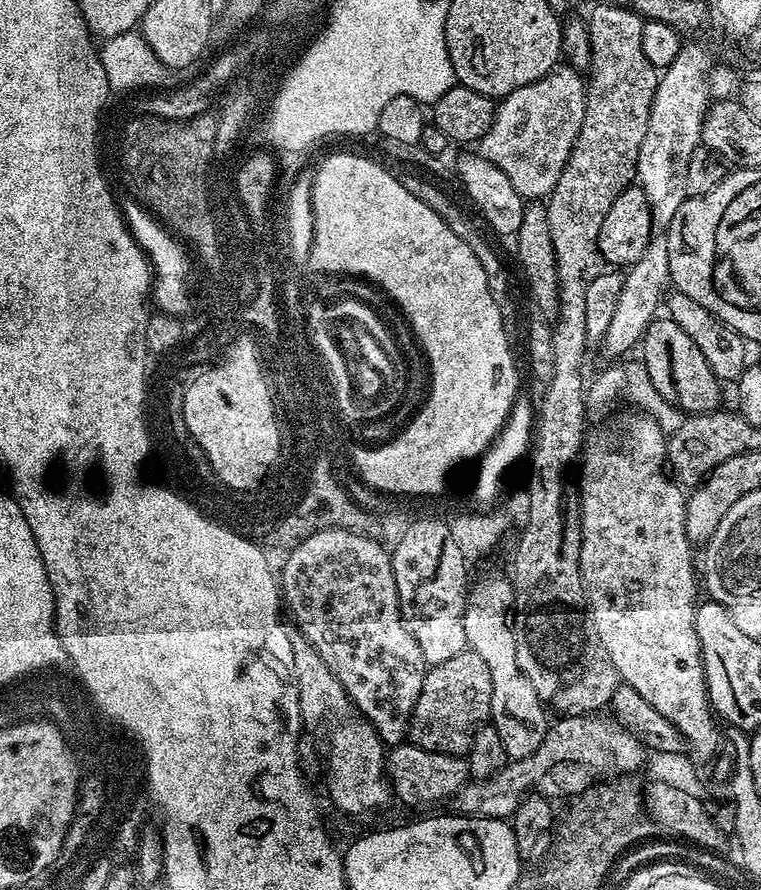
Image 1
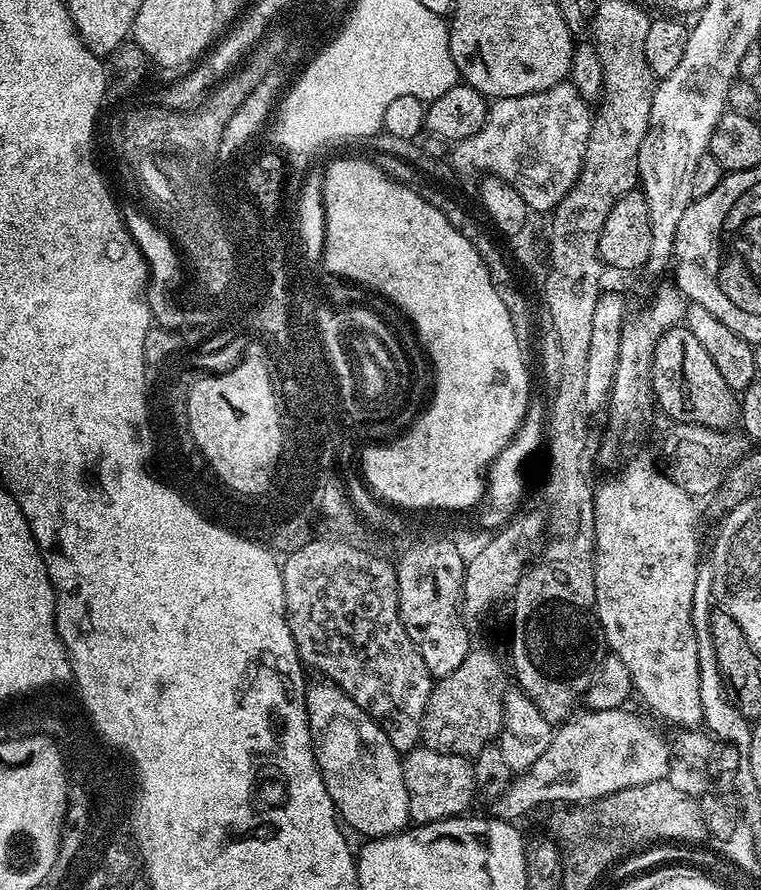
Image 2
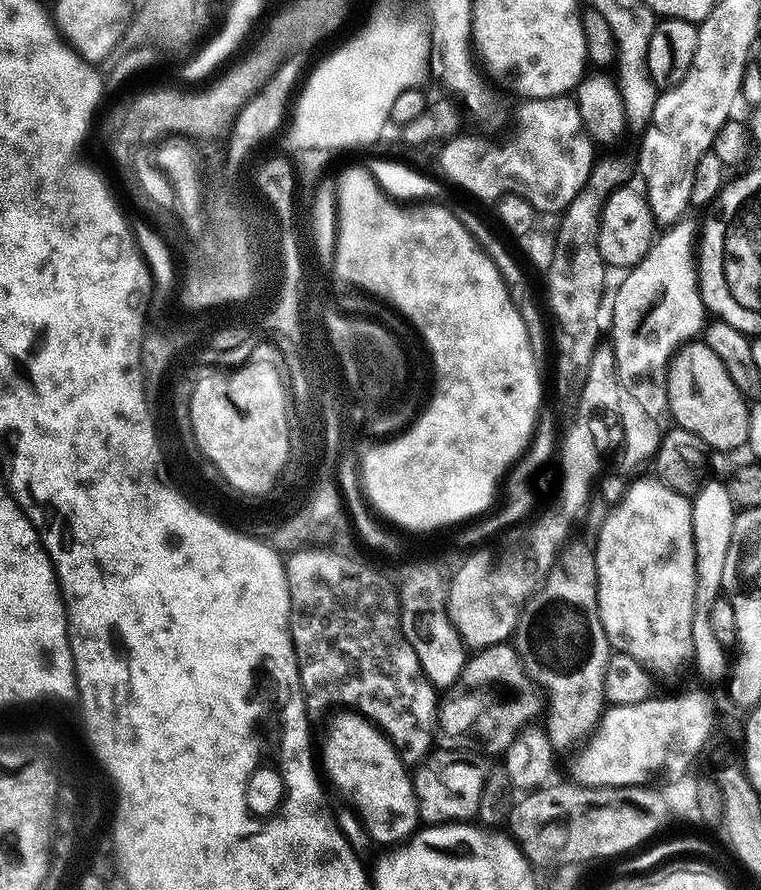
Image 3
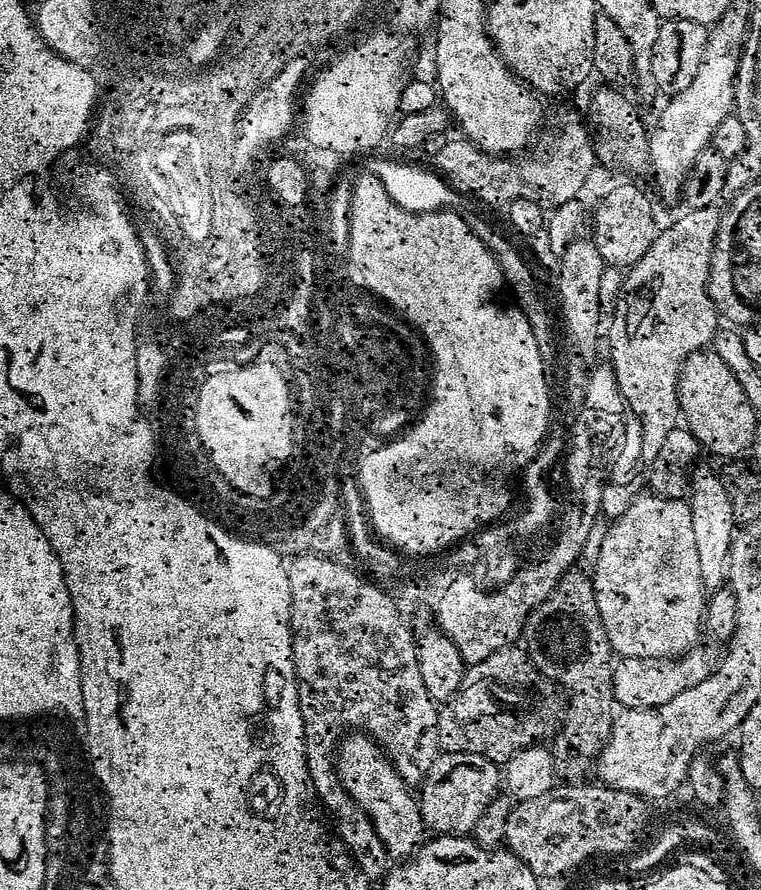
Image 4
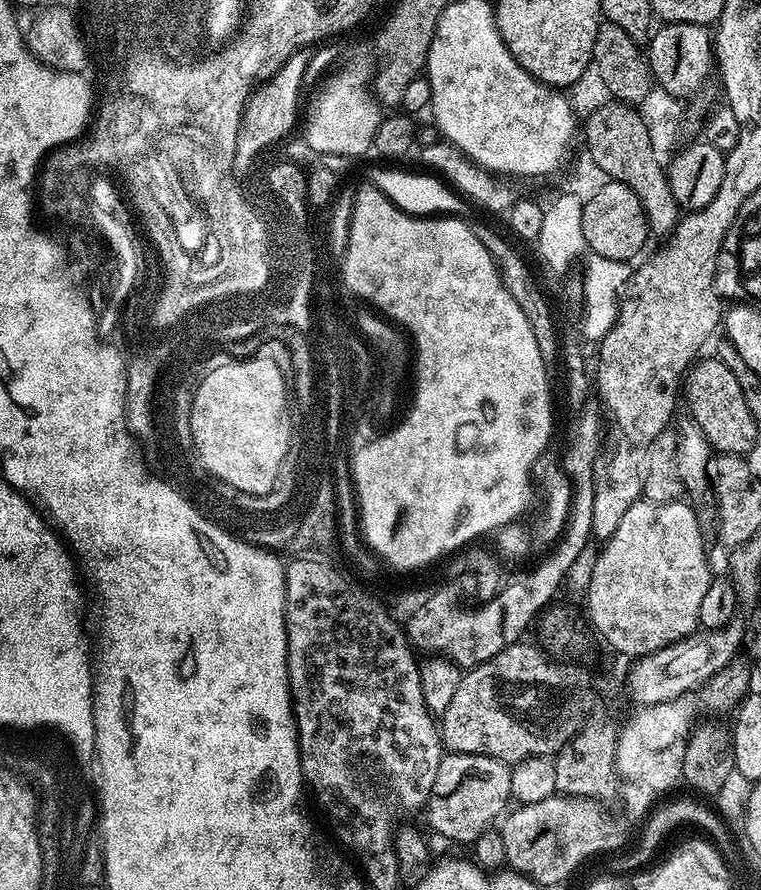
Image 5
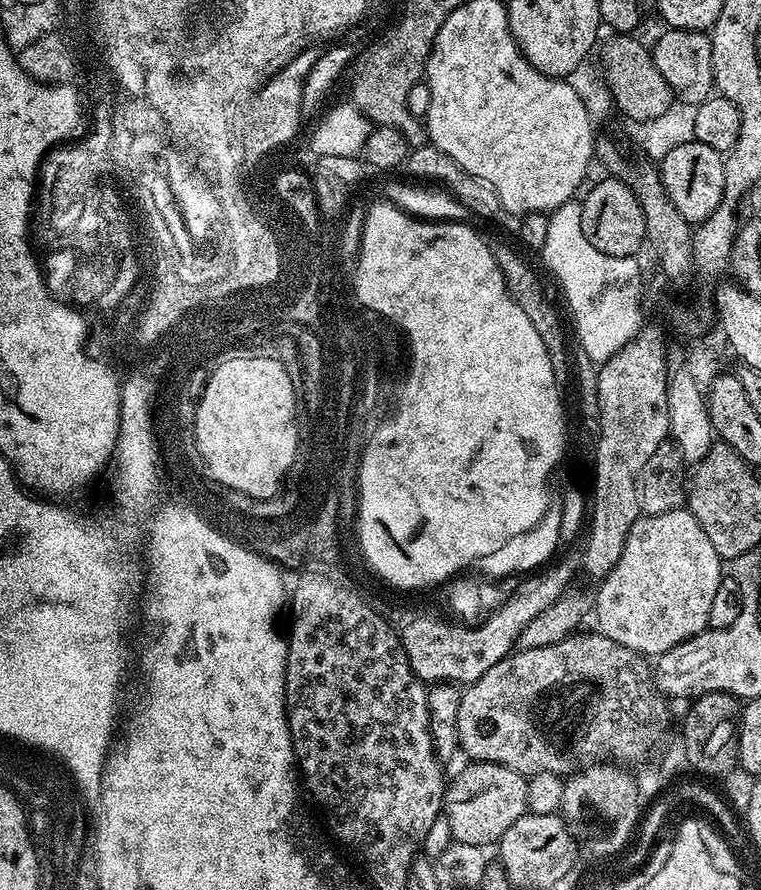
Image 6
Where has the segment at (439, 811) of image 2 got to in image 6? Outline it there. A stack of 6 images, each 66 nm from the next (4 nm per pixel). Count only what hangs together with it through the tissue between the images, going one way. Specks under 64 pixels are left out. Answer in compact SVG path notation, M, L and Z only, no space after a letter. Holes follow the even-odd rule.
M468 762L465 763L465 768L457 774L456 777L451 777L450 783L444 790L444 803L442 805L442 815L449 820L450 830L452 831L452 840L458 843L469 843L470 846L484 848L488 844L495 845L502 838L502 834L506 834L506 830L510 830L510 826L514 826L514 822L518 822L518 818L522 818L528 812L528 780L521 776L519 772L510 770L501 764L486 764L483 762Z

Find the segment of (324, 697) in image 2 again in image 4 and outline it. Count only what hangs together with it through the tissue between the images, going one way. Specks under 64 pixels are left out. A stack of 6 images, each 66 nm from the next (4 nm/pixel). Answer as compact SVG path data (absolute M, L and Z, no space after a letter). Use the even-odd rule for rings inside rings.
M352 730L347 733L348 737L341 739L336 745L334 753L334 767L336 776L340 780L341 788L344 788L350 794L352 801L366 813L368 821L374 826L378 838L384 843L385 850L389 857L407 858L420 847L426 836L424 819L420 813L420 801L415 795L410 793L409 785L405 784L403 778L398 774L391 760L388 759L388 753L372 739L371 736L359 731Z

